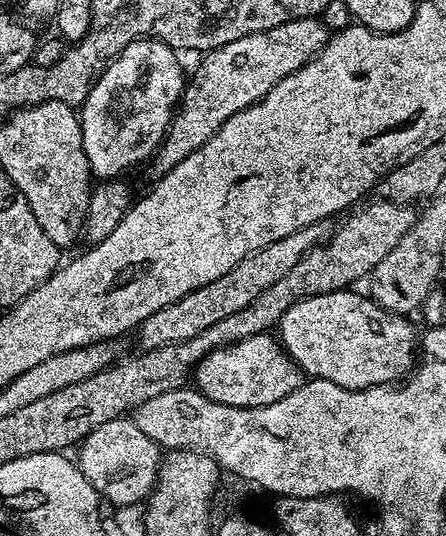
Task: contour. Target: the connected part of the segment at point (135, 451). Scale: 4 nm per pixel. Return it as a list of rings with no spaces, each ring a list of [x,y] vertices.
[[[123,415],[96,427],[96,431],[81,441],[78,451],[78,468],[88,483],[92,483],[99,498],[106,500],[107,497],[114,507],[137,506],[145,502],[158,484],[163,450],[148,435],[144,435],[144,431],[140,431],[129,416]]]

